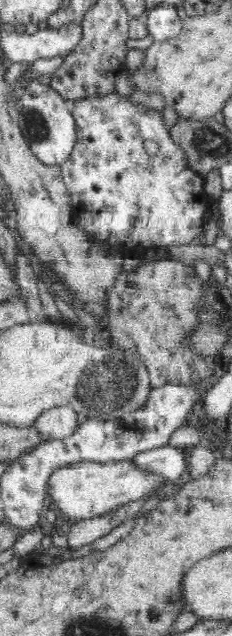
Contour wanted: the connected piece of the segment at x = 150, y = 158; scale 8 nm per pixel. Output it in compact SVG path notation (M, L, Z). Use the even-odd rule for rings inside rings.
M114 88L108 93L85 95L82 99L68 101L75 125L75 142L70 150L69 158L66 158L66 161L59 165L62 181L69 191L73 206L87 210L89 212L87 220L91 220L93 224L99 224L99 228L105 228L105 232L109 232L109 245L113 246L114 249L128 248L131 250L147 250L152 246L203 246L203 248L209 248L210 245L213 245L208 243L208 236L205 235L205 224L209 220L207 217L209 208L214 206L216 202L211 197L206 196L205 189L203 189L205 176L189 167L189 161L187 161L189 155L187 155L187 151L181 150L179 145L175 144L175 140L171 136L171 127L165 122L161 110L151 110L145 104L133 102L129 95L123 96Z

